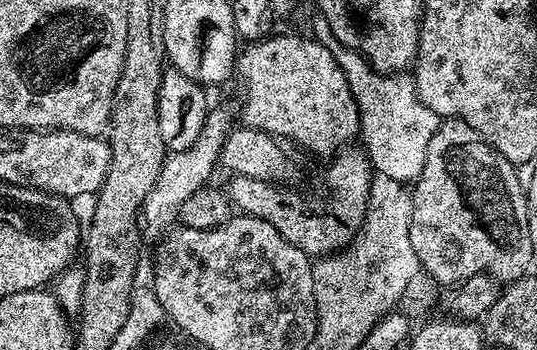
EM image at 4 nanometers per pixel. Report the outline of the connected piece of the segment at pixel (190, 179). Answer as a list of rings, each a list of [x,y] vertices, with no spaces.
[[[212,107],[205,117],[203,129],[200,130],[195,142],[190,147],[170,153],[164,162],[163,169],[159,172],[155,186],[148,192],[144,200],[140,221],[142,229],[155,237],[162,235],[170,229],[180,217],[182,205],[195,191],[206,187],[206,184],[215,168],[220,163],[221,152],[226,138],[229,137],[235,126],[235,114],[227,108]]]

